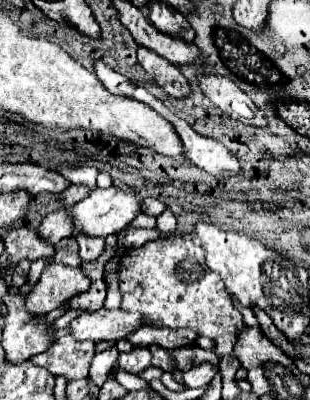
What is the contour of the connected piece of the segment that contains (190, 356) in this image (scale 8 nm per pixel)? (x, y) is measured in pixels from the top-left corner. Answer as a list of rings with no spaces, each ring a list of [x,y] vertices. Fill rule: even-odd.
[[[182,346],[182,348],[172,350],[172,358],[174,358],[174,364],[182,372],[186,372],[186,370],[190,370],[194,366],[194,352],[192,352],[190,346]]]

